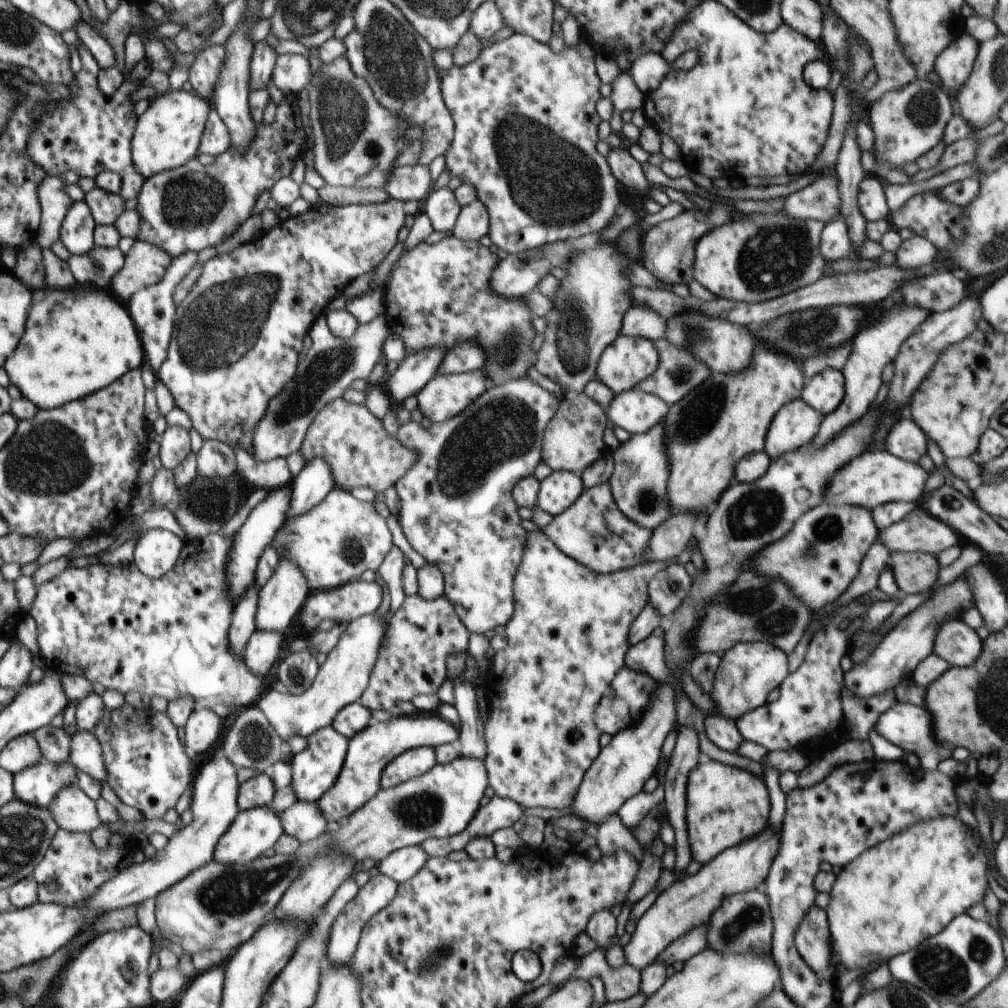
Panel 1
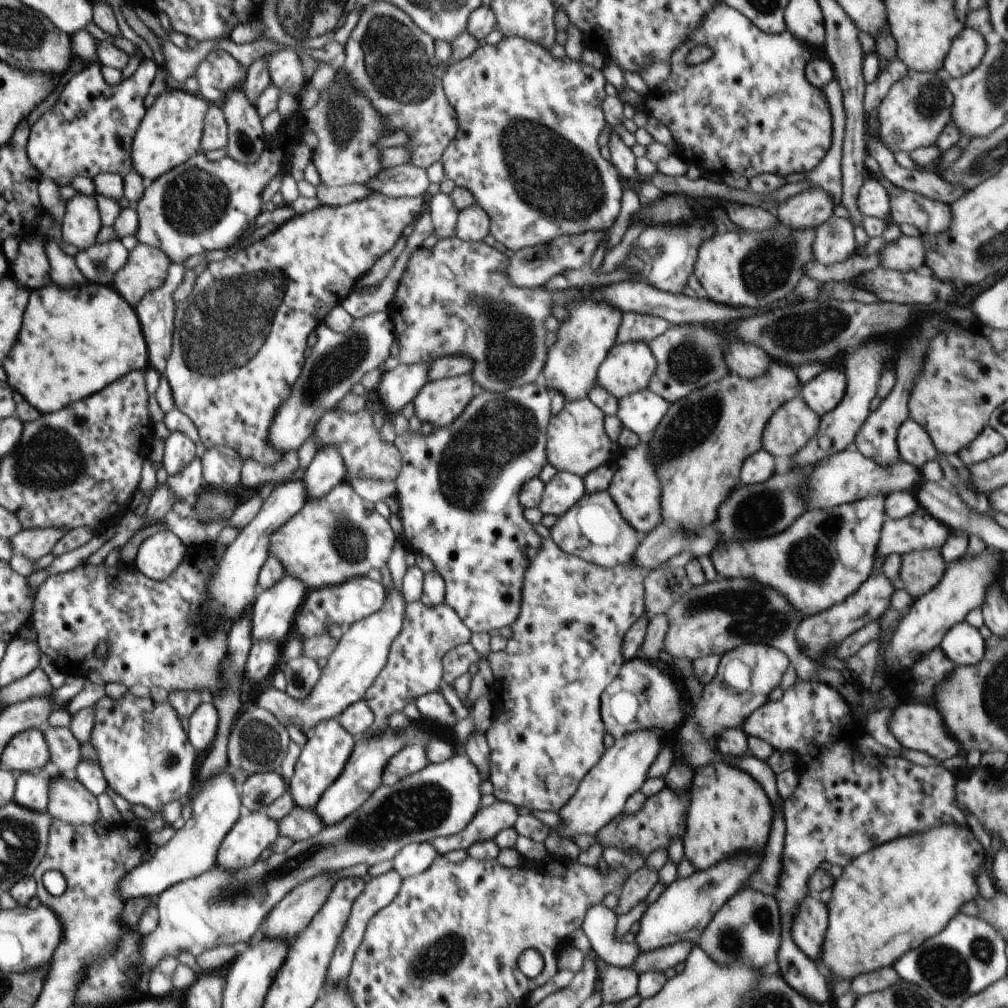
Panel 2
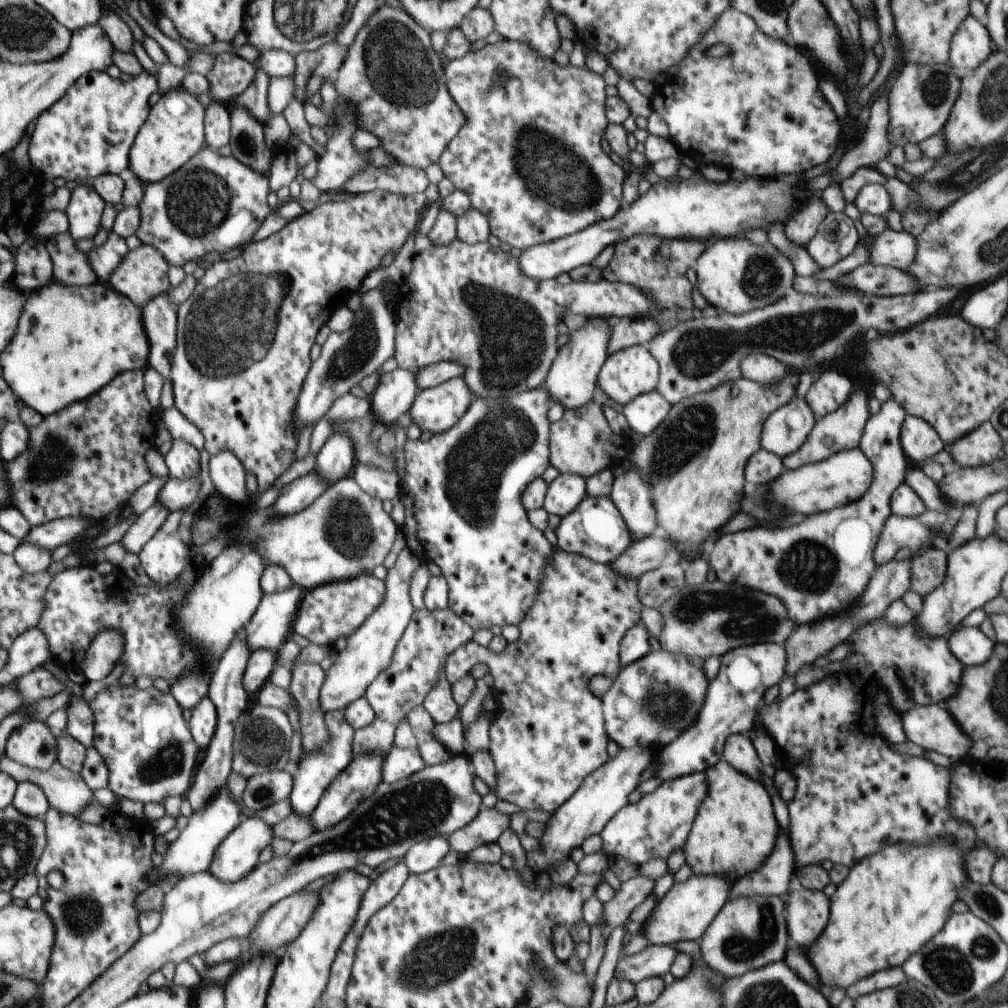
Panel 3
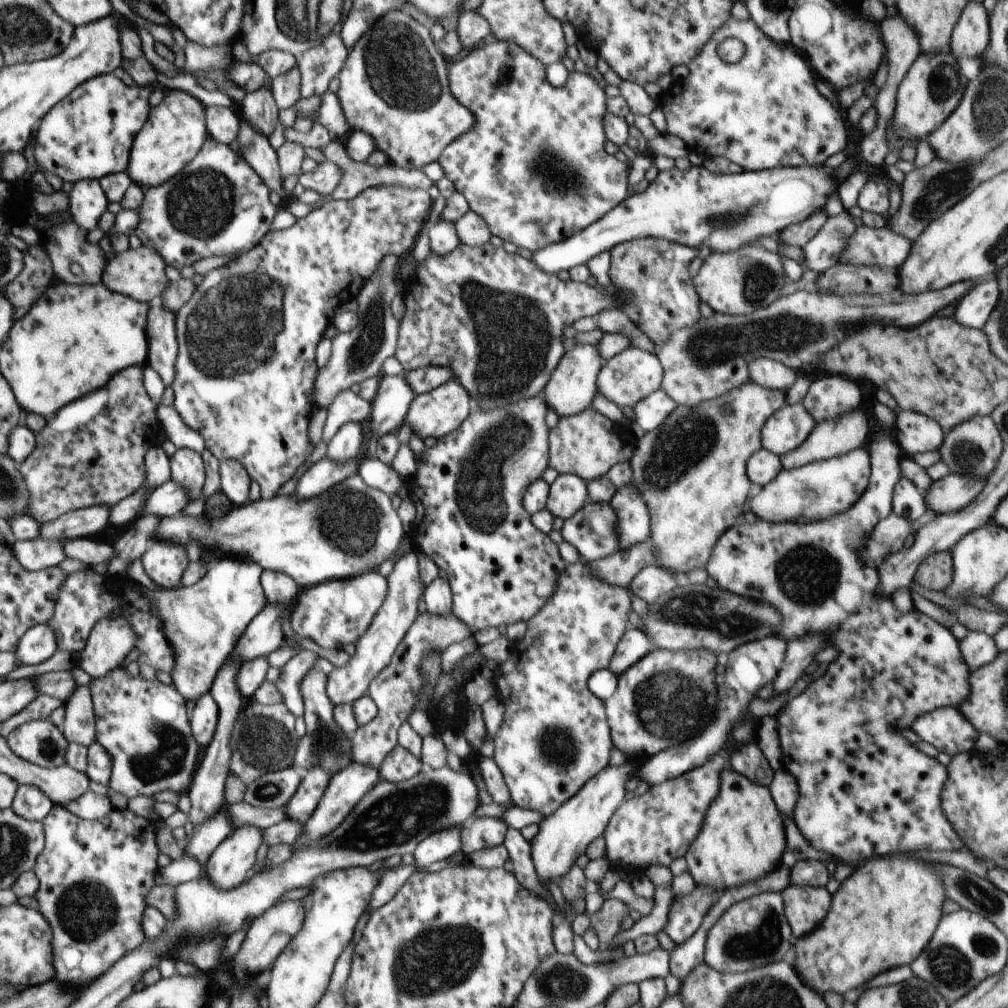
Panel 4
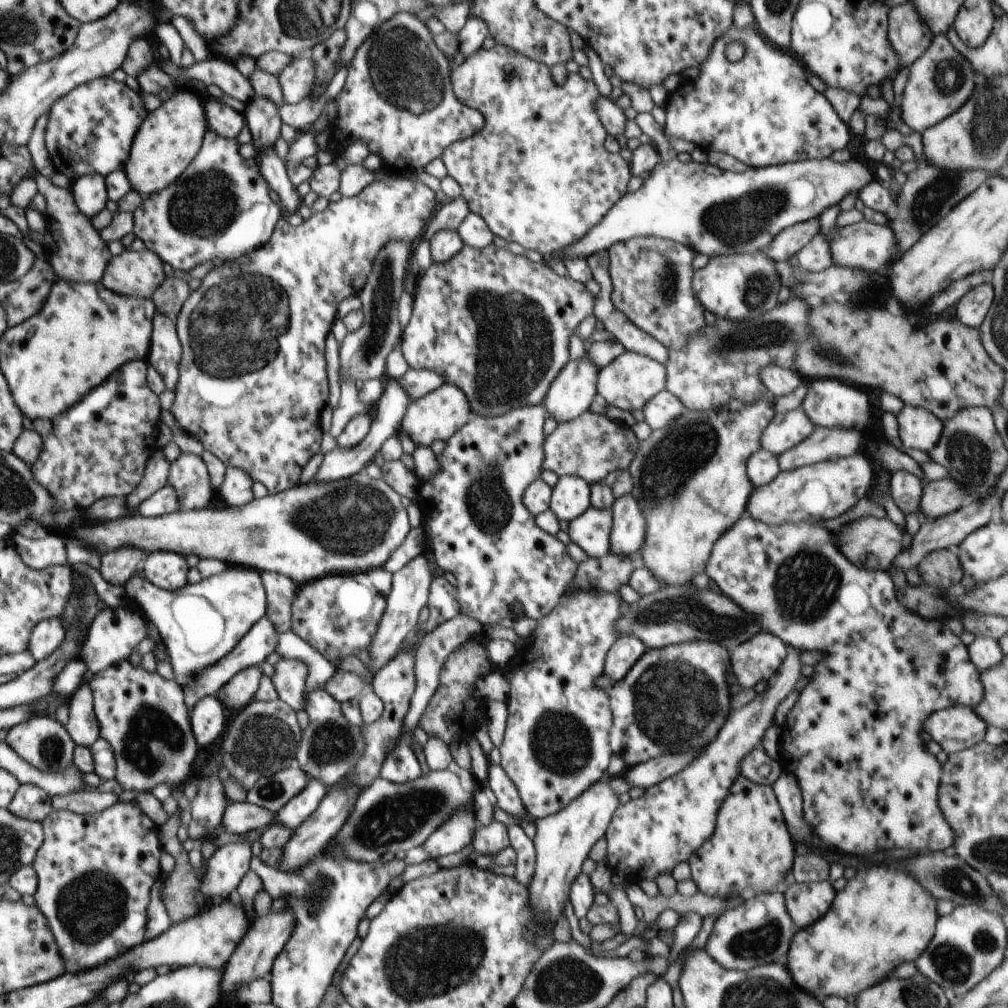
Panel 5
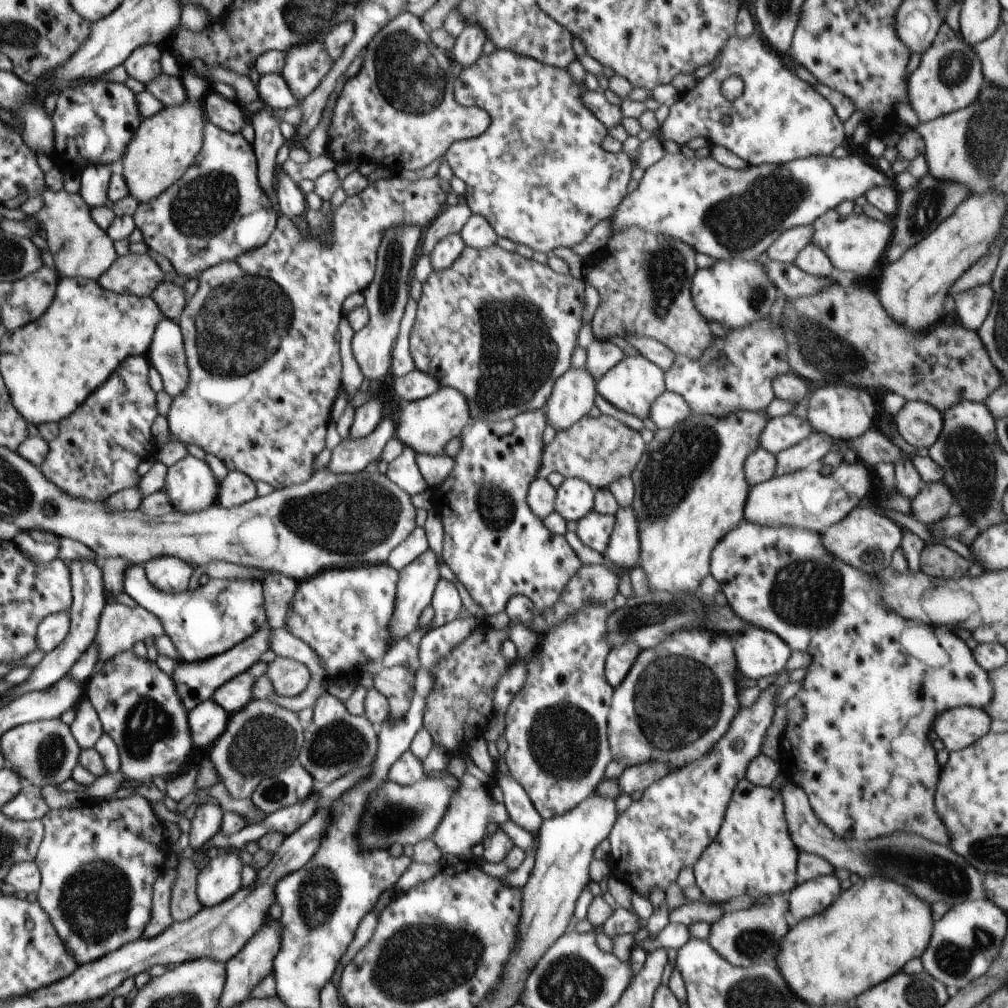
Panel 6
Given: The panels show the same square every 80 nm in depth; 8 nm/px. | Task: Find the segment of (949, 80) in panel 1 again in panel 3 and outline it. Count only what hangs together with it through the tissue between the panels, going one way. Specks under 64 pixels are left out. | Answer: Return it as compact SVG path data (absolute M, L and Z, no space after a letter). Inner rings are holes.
M968 15L952 35L949 64L952 68L976 68L991 53L993 40L984 22Z

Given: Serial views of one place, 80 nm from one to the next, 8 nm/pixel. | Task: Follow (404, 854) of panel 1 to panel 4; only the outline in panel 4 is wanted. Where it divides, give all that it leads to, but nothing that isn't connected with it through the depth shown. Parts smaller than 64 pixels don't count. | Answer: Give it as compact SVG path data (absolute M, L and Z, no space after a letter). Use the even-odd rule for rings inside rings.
M462 826L448 827L419 842L412 852L415 858L414 868L418 871L425 870L429 864L448 859L461 850L461 828Z

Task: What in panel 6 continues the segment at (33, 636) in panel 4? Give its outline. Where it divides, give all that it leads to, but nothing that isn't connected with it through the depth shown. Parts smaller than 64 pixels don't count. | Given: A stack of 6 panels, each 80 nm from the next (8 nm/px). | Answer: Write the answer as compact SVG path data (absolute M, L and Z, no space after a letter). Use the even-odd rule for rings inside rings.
M62 611L42 619L37 628L37 648L49 653L66 637L71 625L71 614Z

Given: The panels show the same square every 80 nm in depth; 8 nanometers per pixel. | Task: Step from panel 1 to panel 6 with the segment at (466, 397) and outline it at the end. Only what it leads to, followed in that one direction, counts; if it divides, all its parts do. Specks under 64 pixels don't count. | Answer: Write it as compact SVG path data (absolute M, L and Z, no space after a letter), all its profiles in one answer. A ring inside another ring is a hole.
M439 387L430 396L402 404L395 436L416 454L446 455L444 446L454 437L462 434L462 428L470 420L469 402L466 397L452 387Z

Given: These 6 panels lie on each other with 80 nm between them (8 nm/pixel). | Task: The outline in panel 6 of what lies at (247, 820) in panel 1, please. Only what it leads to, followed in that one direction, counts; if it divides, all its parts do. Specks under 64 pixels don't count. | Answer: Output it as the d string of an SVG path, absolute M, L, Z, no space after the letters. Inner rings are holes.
M224 850L220 851L218 857L213 859L208 859L206 866L203 869L199 869L197 874L197 897L200 904L203 907L213 907L214 905L219 905L224 902L228 897L231 897L240 890L242 884L241 872L243 864L236 854L226 853Z

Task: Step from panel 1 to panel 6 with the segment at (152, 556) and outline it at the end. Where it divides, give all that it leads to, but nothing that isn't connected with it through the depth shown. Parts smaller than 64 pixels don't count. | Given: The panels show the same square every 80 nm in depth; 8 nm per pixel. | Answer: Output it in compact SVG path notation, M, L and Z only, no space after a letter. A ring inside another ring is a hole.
M167 556L148 561L142 567L155 589L171 595L188 590L188 581L194 568L179 558Z

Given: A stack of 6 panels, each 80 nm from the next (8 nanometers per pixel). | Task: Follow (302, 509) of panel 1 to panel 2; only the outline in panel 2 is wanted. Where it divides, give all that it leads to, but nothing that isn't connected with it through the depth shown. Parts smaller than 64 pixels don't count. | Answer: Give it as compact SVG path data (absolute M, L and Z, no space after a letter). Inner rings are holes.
M324 445L307 466L302 480L305 482L308 501L323 497L340 481L347 479L345 458L336 445Z

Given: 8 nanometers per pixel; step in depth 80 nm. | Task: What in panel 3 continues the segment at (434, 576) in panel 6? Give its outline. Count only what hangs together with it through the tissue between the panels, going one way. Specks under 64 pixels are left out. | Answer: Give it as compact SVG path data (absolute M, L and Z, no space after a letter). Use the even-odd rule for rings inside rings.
M407 546L401 550L394 566L384 578L385 597L382 604L347 638L346 650L337 652L338 658L325 671L319 692L320 712L326 714L331 710L345 709L351 702L364 697L368 686L391 663L394 649L415 611L409 588L412 575L422 561L412 547Z

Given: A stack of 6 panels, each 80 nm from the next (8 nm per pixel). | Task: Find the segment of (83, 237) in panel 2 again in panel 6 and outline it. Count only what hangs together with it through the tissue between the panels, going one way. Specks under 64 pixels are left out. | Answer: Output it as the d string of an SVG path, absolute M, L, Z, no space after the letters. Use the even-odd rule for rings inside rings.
M100 163L89 164L80 173L81 187L78 194L82 195L90 208L105 205L108 201L107 190L112 173L110 165Z

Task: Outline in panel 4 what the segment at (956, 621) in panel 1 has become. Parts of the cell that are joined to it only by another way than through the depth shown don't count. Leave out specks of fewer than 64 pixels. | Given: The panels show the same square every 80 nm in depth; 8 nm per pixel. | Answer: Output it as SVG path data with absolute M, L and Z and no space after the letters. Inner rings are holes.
M969 631L966 638L959 640L959 647L971 670L989 665L999 653L991 636L974 631Z

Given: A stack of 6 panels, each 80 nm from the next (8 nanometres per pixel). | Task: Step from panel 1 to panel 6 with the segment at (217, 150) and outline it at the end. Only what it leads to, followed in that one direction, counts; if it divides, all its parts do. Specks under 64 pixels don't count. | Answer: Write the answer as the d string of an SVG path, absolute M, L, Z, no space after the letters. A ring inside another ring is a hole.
M214 90L202 100L205 118L231 133L238 133L246 125L240 105L235 100L228 100Z

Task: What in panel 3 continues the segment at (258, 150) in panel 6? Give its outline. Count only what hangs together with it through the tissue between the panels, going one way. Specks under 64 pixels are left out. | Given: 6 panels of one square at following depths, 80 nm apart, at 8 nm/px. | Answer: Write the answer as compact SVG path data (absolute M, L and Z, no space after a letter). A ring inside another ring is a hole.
M257 66L257 73L252 84L235 100L246 109L262 126L272 117L267 92L269 91L270 77Z

